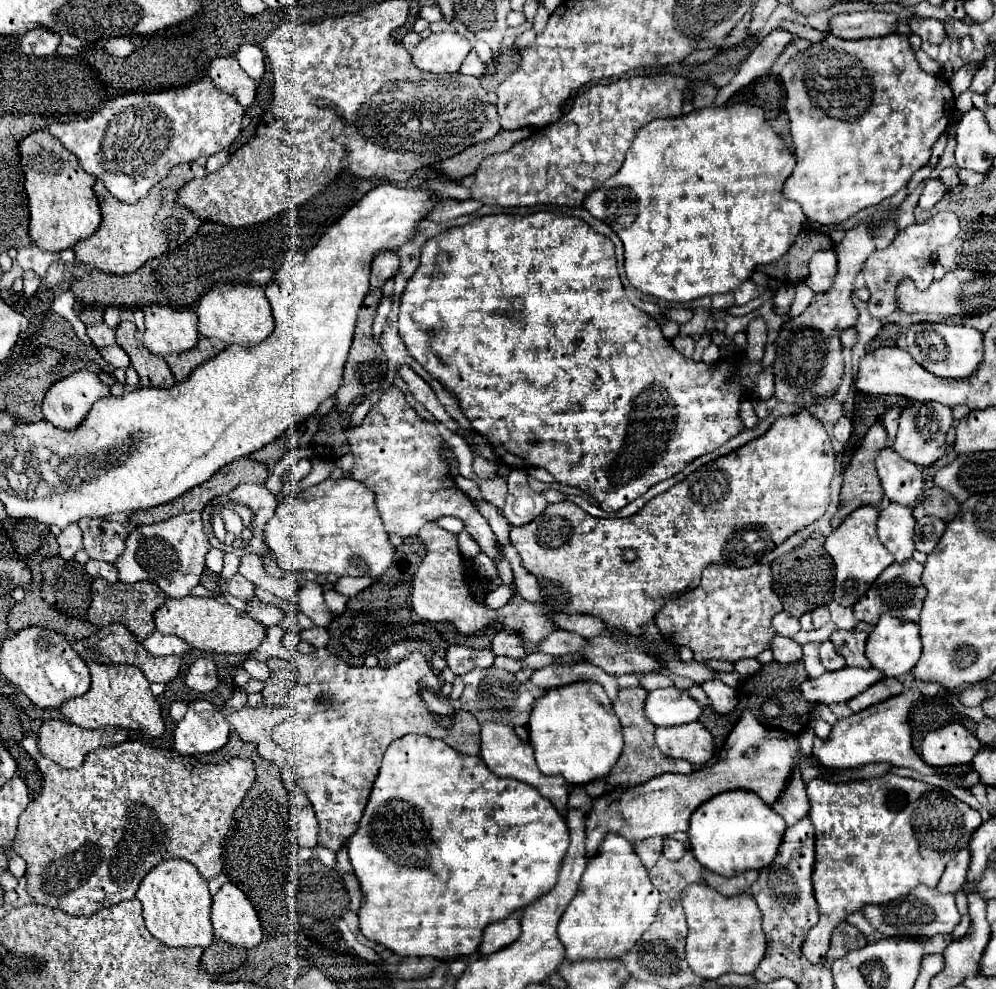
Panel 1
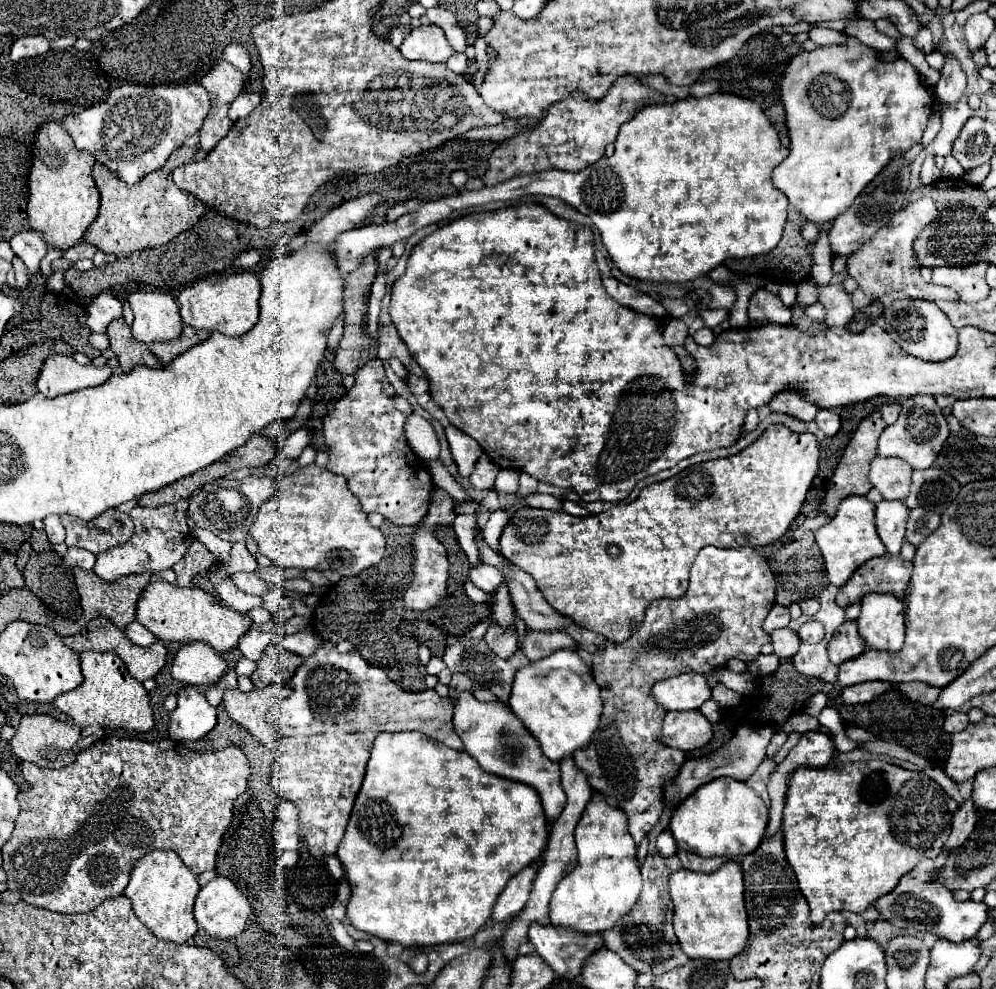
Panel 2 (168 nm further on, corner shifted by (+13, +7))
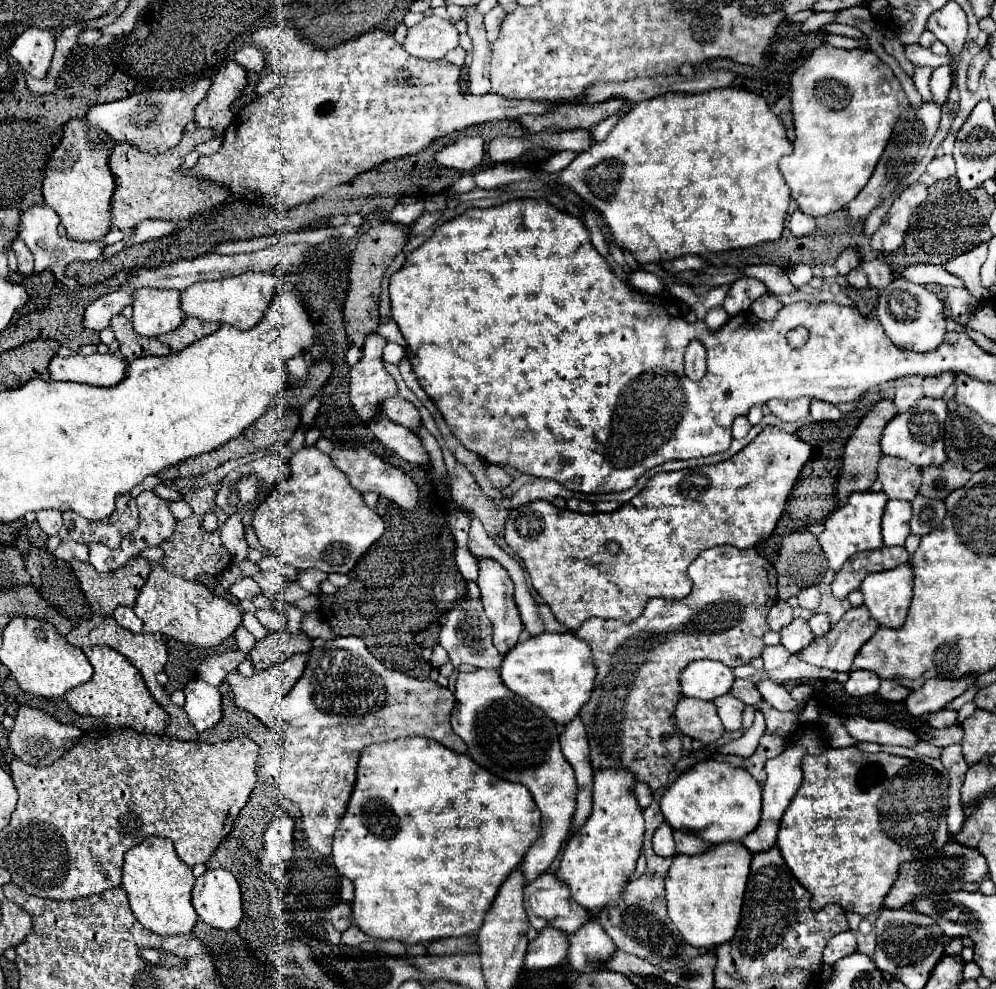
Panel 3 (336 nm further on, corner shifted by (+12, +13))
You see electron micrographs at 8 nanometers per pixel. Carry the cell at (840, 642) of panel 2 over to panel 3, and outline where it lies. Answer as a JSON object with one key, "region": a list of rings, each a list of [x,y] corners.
{"region":[[[858,605],[858,607],[850,607],[842,619],[830,629],[828,635],[822,635],[822,637],[816,637],[814,641],[806,649],[802,649],[798,653],[798,657],[802,661],[808,661],[810,665],[816,665],[816,667],[826,667],[826,669],[832,669],[832,671],[852,671],[852,659],[856,657],[856,653],[860,651],[860,647],[876,633],[878,629],[878,623],[872,619],[872,615],[868,613],[866,605]]]}

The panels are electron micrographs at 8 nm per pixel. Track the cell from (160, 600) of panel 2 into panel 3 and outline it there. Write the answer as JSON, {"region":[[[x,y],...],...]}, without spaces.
{"region":[[[154,567],[150,571],[148,581],[144,583],[136,599],[134,611],[144,623],[142,625],[144,633],[158,631],[166,637],[172,637],[176,641],[182,641],[200,649],[216,647],[226,637],[230,637],[236,631],[236,627],[242,623],[242,613],[234,603],[212,595],[202,583],[186,581],[178,575],[166,573],[162,567]]]}

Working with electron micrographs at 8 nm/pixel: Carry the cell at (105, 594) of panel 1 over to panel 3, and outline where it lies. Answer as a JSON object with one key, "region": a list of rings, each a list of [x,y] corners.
{"region":[[[140,555],[132,557],[132,559],[128,561],[128,565],[124,565],[122,569],[118,569],[118,571],[114,571],[114,573],[112,573],[112,571],[108,571],[108,573],[98,573],[90,563],[82,563],[82,561],[70,561],[70,565],[72,565],[72,571],[74,571],[74,575],[78,577],[78,581],[80,581],[82,589],[84,589],[84,593],[86,593],[86,599],[90,601],[92,611],[94,611],[96,615],[112,615],[118,605],[128,605],[128,607],[132,607],[134,601],[136,601],[136,597],[138,597],[138,593],[140,593],[140,589],[142,589],[142,585],[144,585],[146,579],[148,579],[150,569],[152,569],[150,561],[144,559],[144,557],[140,557]]]}

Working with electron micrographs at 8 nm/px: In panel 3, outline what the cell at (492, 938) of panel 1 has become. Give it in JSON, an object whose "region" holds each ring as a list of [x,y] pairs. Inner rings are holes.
{"region":[[[476,669],[470,673],[458,673],[454,695],[456,705],[450,723],[456,735],[468,745],[470,757],[500,779],[526,785],[542,813],[540,833],[520,865],[526,883],[530,883],[546,871],[560,853],[576,811],[578,785],[572,765],[560,751],[560,729],[542,709],[504,687],[496,671]],[[546,783],[552,785],[548,793],[542,789]]]}

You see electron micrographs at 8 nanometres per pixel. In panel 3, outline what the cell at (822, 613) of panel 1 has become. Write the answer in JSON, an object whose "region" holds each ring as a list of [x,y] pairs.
{"region":[[[816,587],[802,589],[802,591],[798,593],[798,603],[800,603],[800,607],[810,609],[810,611],[818,609],[818,605],[820,605],[820,591],[818,591]]]}

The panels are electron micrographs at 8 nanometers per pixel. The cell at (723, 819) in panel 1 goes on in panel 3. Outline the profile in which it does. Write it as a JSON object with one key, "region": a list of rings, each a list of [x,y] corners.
{"region":[[[710,759],[684,771],[664,791],[660,805],[672,829],[690,829],[710,845],[718,845],[740,841],[756,829],[762,813],[762,787],[746,769]]]}

